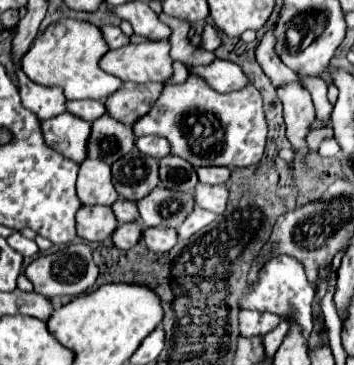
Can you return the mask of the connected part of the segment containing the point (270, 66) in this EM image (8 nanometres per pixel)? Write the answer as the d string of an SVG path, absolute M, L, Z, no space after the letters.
M269 30L269 32L263 36L263 40L261 40L261 44L257 46L257 50L255 50L257 62L261 64L261 68L263 68L263 72L267 74L267 78L273 82L275 88L281 88L281 86L291 84L291 82L301 84L299 76L297 76L293 70L285 68L285 64L281 64L281 60L279 60L279 56L275 54L273 46L275 46L275 36L273 36L273 30Z

